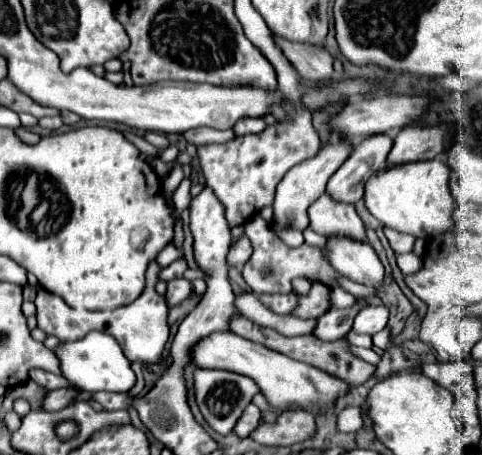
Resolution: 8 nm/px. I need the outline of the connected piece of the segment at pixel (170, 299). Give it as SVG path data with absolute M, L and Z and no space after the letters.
M177 278L177 280L169 280L167 282L167 306L179 306L183 300L187 300L193 292L193 286L187 278Z

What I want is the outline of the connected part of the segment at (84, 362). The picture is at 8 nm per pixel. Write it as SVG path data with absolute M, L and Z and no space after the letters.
M77 340L61 344L55 354L61 358L63 378L73 382L83 392L129 392L135 384L131 362L125 358L115 340Z

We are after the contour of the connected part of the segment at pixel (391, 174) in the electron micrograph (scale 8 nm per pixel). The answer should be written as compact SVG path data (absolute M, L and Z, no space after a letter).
M441 160L411 162L397 168L379 170L365 184L363 198L369 212L383 226L427 240L431 236L445 234L455 228L455 220L453 220L455 198L451 196L449 178L451 178L451 168Z

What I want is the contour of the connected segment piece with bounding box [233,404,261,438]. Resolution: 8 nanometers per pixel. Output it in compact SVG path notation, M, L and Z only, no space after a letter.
M249 404L249 406L243 410L241 418L237 420L237 426L235 426L233 432L235 432L239 438L247 438L249 432L259 424L259 420L261 420L259 408L257 408L255 404Z

